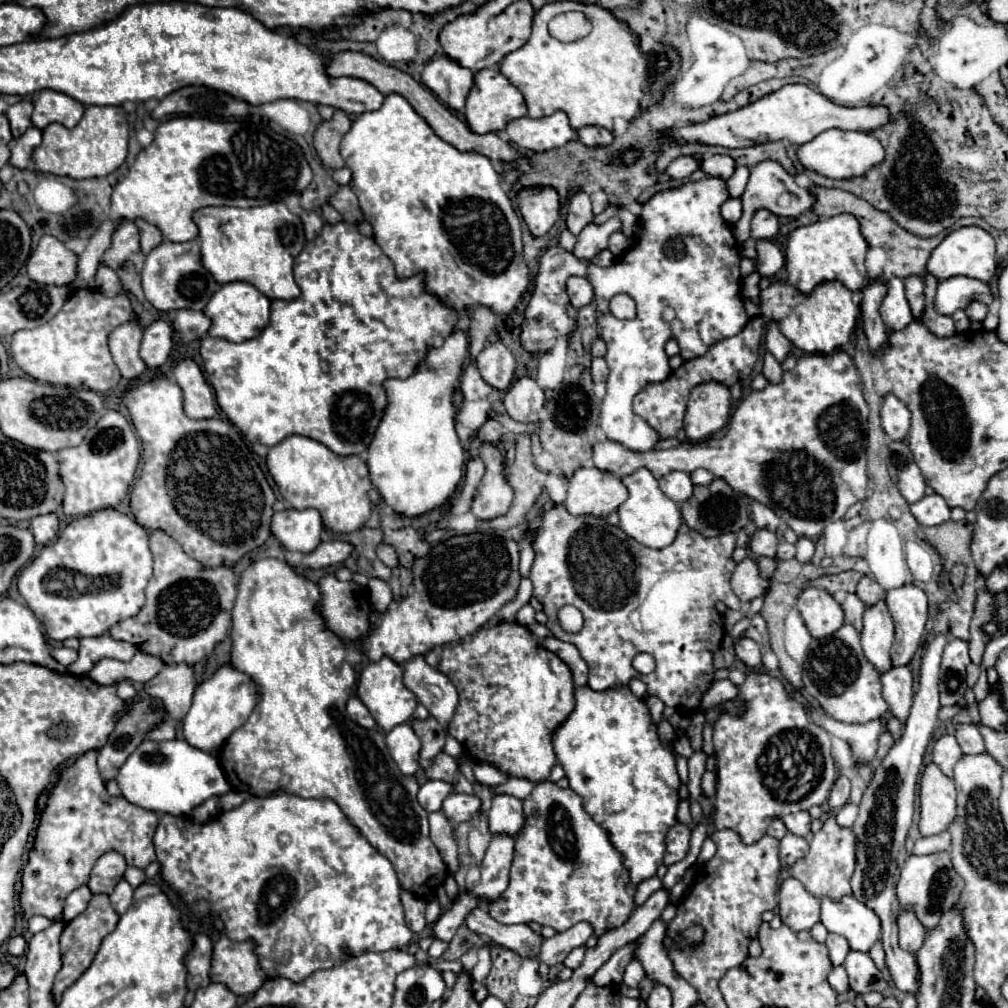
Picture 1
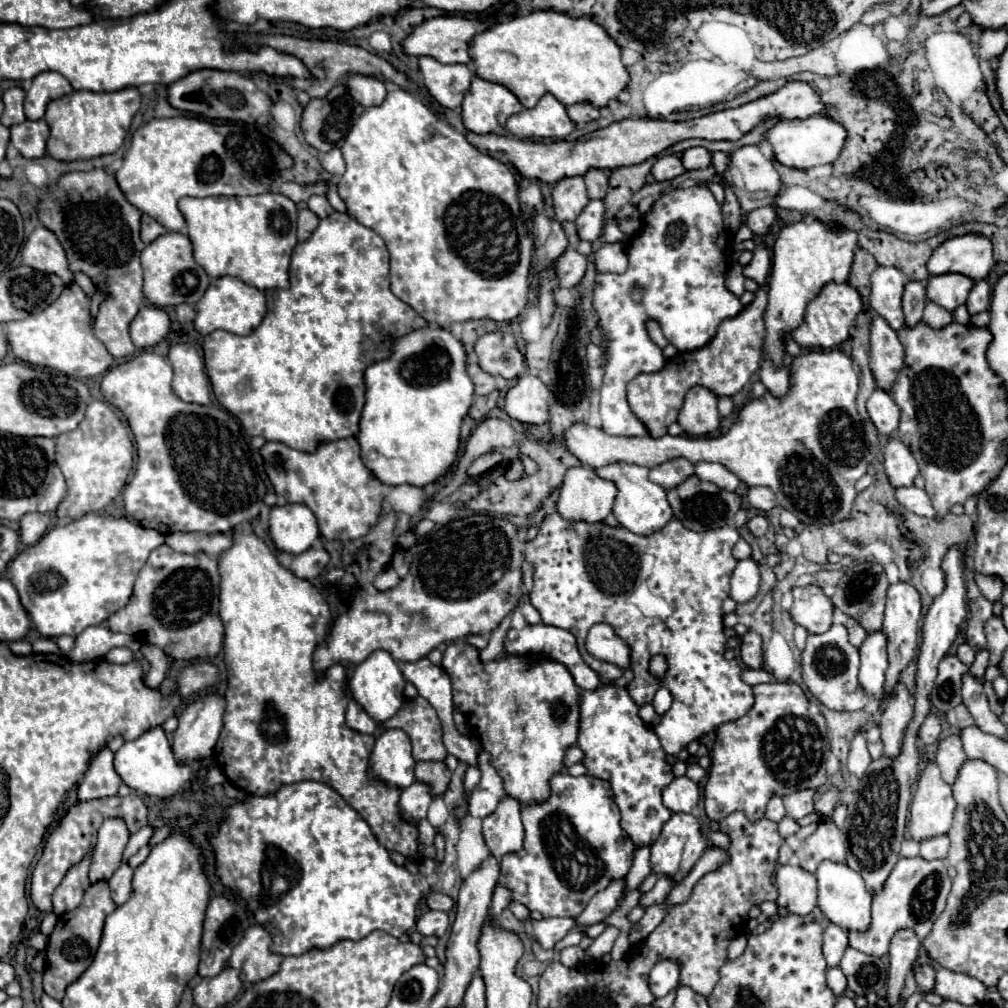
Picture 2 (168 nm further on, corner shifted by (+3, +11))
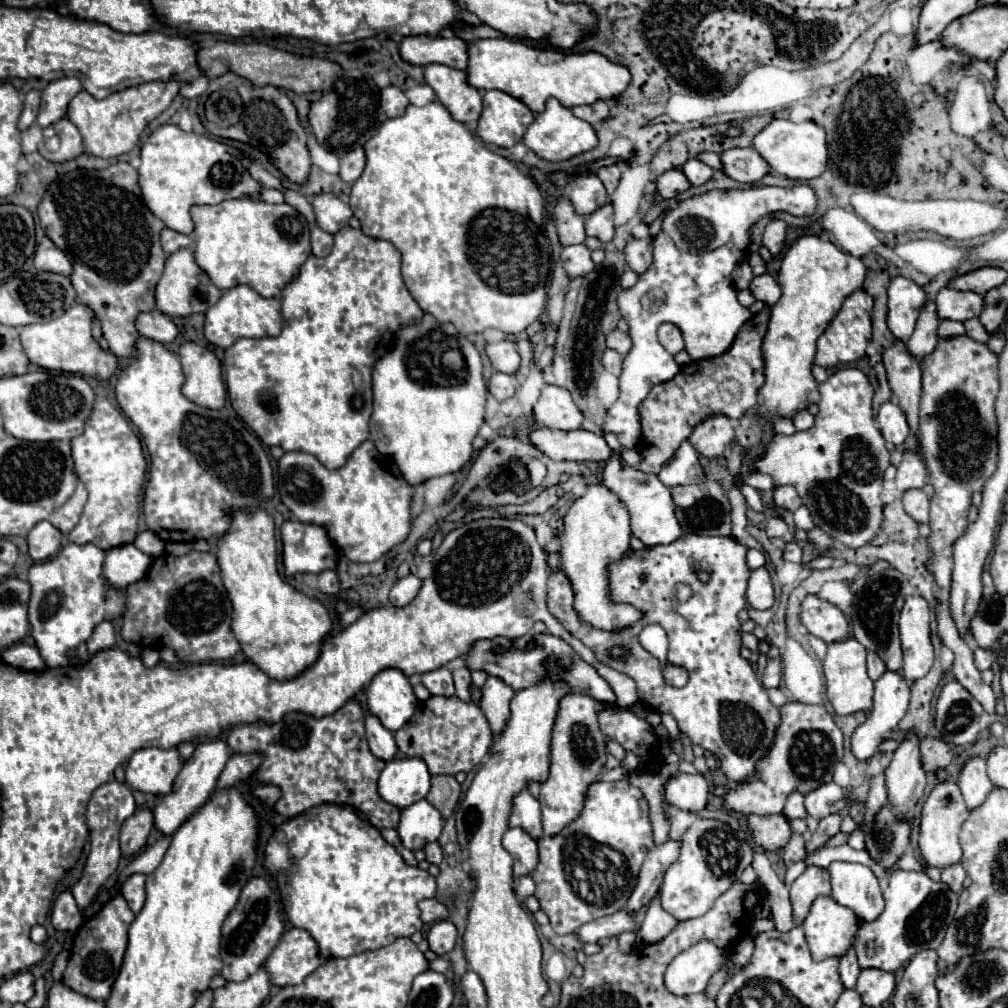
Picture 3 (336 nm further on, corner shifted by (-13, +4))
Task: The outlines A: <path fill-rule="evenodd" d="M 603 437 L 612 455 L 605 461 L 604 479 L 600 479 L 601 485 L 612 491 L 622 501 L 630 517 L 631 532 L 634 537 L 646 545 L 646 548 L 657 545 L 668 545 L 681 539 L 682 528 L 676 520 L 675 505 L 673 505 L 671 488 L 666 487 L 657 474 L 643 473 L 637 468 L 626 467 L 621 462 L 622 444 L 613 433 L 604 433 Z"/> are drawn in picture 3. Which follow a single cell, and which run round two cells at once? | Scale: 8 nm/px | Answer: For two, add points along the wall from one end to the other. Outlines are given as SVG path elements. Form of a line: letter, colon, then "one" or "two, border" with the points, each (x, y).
A: one

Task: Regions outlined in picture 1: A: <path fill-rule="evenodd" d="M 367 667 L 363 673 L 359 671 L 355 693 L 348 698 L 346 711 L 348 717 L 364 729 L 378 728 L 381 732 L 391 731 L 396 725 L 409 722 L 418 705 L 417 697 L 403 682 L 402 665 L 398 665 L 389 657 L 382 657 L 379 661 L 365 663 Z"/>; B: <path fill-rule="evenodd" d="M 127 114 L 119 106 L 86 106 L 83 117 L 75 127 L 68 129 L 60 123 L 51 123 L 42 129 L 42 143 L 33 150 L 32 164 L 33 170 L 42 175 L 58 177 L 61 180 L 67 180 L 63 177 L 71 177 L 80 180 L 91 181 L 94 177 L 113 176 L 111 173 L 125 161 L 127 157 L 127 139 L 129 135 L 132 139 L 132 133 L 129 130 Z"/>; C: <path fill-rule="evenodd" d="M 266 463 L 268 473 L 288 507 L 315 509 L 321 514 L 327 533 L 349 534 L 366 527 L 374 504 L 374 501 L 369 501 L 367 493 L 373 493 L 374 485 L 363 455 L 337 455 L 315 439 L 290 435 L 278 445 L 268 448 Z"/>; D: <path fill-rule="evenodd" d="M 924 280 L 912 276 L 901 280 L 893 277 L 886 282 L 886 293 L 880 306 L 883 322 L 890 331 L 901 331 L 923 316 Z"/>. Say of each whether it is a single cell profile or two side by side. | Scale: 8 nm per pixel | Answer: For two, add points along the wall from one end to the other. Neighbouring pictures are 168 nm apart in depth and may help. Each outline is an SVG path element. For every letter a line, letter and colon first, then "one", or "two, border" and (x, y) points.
A: two, border (355, 692), (368, 710), (378, 727)
B: one
C: one
D: two, border (904, 280), (903, 287), (906, 301), (914, 319)

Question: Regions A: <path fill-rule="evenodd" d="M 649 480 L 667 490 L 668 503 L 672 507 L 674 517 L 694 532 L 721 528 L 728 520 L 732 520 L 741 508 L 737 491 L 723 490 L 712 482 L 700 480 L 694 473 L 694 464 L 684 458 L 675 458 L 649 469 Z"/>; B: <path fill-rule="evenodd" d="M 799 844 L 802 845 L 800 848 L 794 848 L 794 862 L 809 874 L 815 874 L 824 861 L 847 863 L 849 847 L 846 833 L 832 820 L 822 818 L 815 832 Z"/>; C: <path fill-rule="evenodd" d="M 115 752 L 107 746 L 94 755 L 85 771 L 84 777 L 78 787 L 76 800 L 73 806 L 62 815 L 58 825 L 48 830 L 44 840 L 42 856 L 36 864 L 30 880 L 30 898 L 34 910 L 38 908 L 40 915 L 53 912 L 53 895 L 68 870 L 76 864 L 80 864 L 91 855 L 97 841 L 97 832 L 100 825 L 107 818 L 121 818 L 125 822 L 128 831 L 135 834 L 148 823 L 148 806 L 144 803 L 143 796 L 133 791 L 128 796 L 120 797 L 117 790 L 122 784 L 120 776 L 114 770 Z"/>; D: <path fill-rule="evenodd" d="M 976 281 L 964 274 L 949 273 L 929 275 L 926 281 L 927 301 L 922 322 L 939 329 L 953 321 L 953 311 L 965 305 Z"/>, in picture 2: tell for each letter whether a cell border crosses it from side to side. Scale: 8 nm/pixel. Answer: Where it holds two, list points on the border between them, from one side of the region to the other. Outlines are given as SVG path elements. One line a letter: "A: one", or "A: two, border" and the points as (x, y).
A: two, border (694, 475), (680, 483), (667, 491)
B: one
C: two, border (116, 795), (97, 797), (78, 799)
D: two, border (927, 300), (929, 299), (952, 312)

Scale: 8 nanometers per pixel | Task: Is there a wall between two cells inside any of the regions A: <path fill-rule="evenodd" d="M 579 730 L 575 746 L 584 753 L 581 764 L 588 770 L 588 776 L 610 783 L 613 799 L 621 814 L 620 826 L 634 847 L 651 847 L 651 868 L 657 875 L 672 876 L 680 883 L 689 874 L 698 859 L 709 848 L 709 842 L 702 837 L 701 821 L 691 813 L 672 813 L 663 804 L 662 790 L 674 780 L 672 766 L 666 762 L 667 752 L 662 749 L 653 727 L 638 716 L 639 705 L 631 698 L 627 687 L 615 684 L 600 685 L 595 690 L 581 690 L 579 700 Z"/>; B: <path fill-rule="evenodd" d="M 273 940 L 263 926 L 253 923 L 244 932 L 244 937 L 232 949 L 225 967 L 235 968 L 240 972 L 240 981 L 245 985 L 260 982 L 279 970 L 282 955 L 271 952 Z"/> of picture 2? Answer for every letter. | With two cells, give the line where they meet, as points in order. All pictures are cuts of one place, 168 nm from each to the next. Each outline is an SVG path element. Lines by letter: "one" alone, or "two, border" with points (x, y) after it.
A: two, border (672, 813), (663, 824), (651, 846)
B: one

